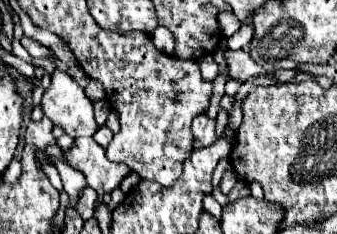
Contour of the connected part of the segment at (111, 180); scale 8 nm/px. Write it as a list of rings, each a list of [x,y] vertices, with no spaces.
[[[76,138],[64,156],[70,166],[86,176],[88,186],[94,188],[98,196],[118,188],[120,180],[130,172],[126,164],[110,162],[104,154],[104,148],[98,146],[94,138]]]

